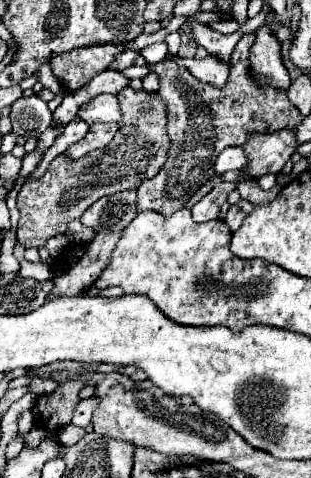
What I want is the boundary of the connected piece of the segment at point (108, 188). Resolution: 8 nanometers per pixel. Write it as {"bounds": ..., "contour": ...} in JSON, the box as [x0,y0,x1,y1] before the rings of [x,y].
{"bounds":[16,87,170,249],"contour":[[[126,87],[118,93],[118,101],[124,119],[108,149],[96,149],[96,153],[88,153],[88,157],[80,157],[80,161],[64,161],[60,155],[48,165],[40,179],[26,179],[22,183],[16,201],[20,211],[18,243],[24,249],[44,247],[48,239],[66,233],[68,223],[78,219],[94,201],[116,191],[136,189],[140,181],[154,177],[164,165],[170,141],[164,131],[166,109],[158,93],[136,93]]]}

